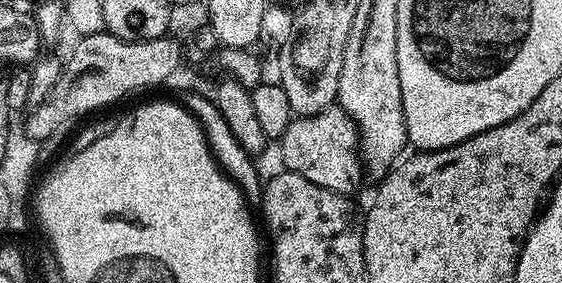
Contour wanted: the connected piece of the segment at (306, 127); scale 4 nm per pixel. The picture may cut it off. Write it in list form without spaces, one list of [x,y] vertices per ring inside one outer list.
[[[331,106],[315,116],[300,116],[291,120],[288,130],[277,141],[284,156],[285,171],[295,172],[324,190],[353,193],[354,184],[364,177],[358,147],[358,128],[343,108]]]

